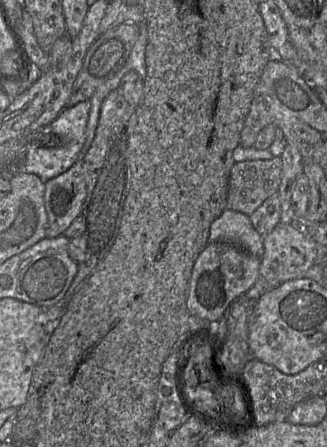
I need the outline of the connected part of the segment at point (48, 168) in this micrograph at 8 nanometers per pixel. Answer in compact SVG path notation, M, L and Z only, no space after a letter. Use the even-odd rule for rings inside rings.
M90 99L79 102L70 107L65 107L53 120L48 128L62 139L62 144L58 147L39 147L28 145L23 170L36 174L44 183L66 172L80 158L85 142L86 126L91 109Z

